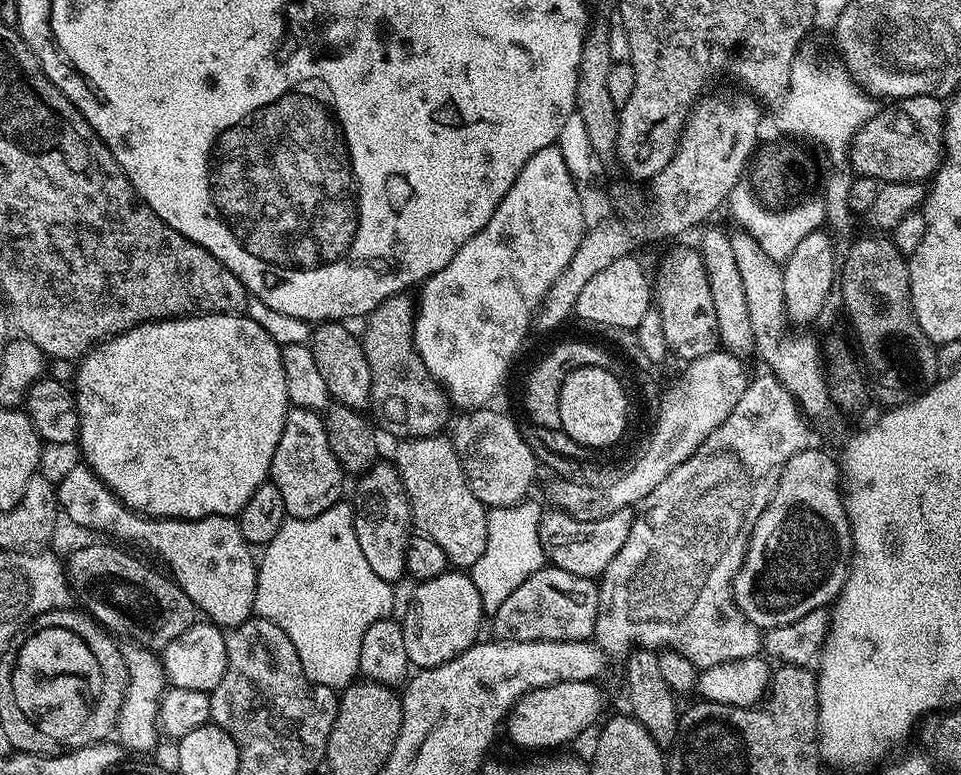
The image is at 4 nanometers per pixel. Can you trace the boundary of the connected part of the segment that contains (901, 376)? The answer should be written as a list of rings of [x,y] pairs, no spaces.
[[[867,235],[861,240],[853,239],[850,244],[852,249],[845,256],[843,253],[842,263],[838,268],[838,296],[840,292],[841,298],[844,299],[844,312],[852,323],[852,332],[856,335],[855,347],[870,377],[874,396],[877,396],[884,406],[909,404],[915,396],[921,396],[936,385],[940,376],[936,357],[937,345],[933,344],[930,338],[926,338],[922,326],[918,326],[910,294],[910,270],[906,257],[887,235]]]

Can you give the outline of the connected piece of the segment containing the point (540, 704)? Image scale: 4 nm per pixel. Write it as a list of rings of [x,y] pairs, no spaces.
[[[591,680],[558,682],[554,686],[527,692],[521,700],[516,701],[506,717],[509,738],[520,748],[563,749],[560,748],[563,744],[578,739],[596,719],[599,721],[605,715],[604,696],[600,693],[600,686]]]

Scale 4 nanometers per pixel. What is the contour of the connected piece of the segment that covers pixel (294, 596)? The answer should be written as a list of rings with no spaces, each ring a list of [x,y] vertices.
[[[348,502],[335,504],[330,510],[326,510],[322,514],[318,514],[314,518],[306,518],[305,520],[294,520],[285,518],[282,526],[278,530],[278,534],[274,534],[274,538],[270,543],[263,545],[261,555],[258,560],[258,571],[256,574],[256,593],[254,594],[254,612],[261,620],[269,620],[274,622],[274,626],[278,626],[286,634],[286,638],[290,638],[290,642],[294,642],[294,650],[298,650],[298,658],[302,662],[302,670],[310,677],[315,684],[322,686],[330,686],[337,690],[343,690],[357,679],[360,671],[360,651],[362,650],[362,634],[366,634],[366,630],[376,620],[382,620],[393,615],[392,607],[396,604],[396,596],[393,585],[387,584],[382,578],[378,578],[378,574],[374,574],[374,570],[370,570],[370,562],[366,562],[366,554],[362,554],[362,546],[358,546],[358,534],[354,530],[354,518],[352,517],[352,505]]]

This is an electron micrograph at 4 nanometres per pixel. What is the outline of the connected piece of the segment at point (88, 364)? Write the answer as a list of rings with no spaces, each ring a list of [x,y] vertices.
[[[233,314],[231,316],[178,316],[175,320],[151,320],[149,324],[139,324],[122,334],[110,337],[103,344],[97,344],[92,351],[87,352],[79,363],[75,365],[75,368],[77,368],[74,395],[76,397],[76,409],[78,410],[78,422],[80,423],[78,449],[80,448],[81,454],[84,455],[81,456],[83,463],[92,469],[92,473],[126,507],[132,508],[144,516],[161,516],[162,518],[174,518],[175,520],[197,520],[198,518],[206,518],[207,516],[235,517],[242,510],[242,506],[246,506],[246,502],[250,502],[250,494],[254,494],[254,490],[258,490],[258,486],[262,486],[269,479],[274,450],[278,450],[278,438],[282,438],[282,426],[284,425],[284,419],[290,405],[288,395],[286,394],[286,374],[282,370],[282,354],[280,353],[280,349],[280,345],[274,342],[274,338],[270,338],[270,334],[266,334],[266,330],[262,330],[262,326],[258,326],[258,322],[254,322],[247,314]]]

